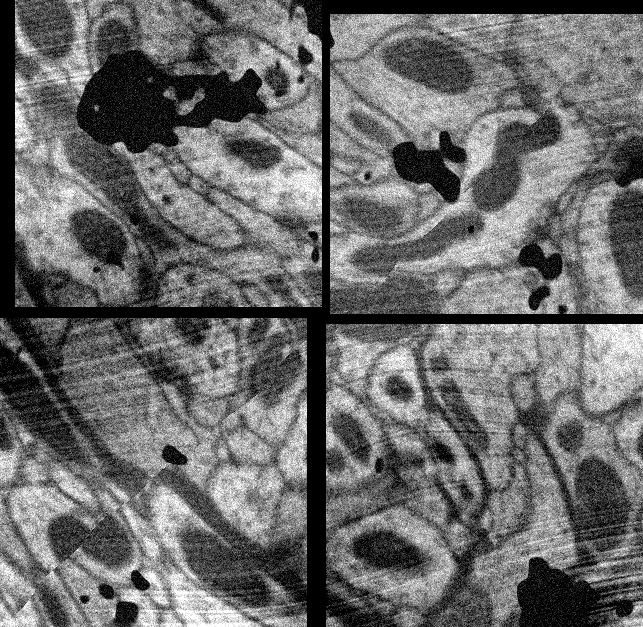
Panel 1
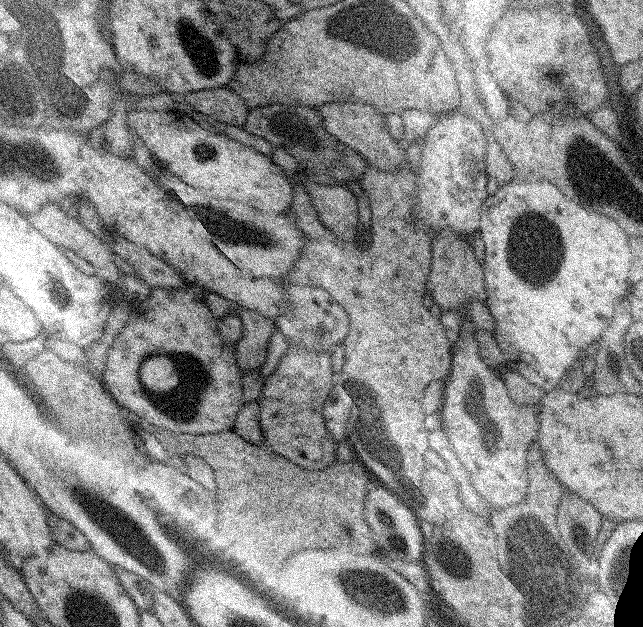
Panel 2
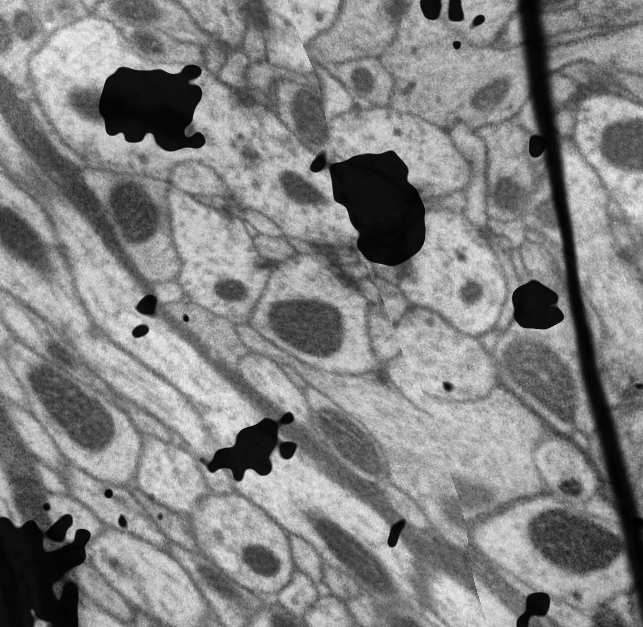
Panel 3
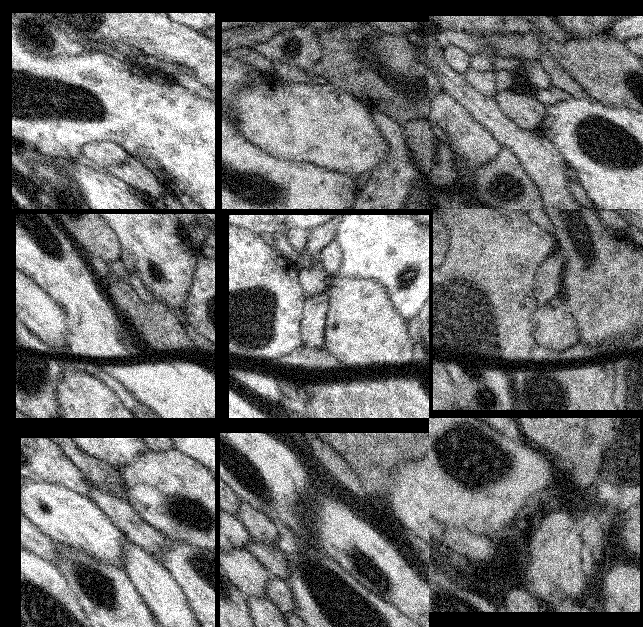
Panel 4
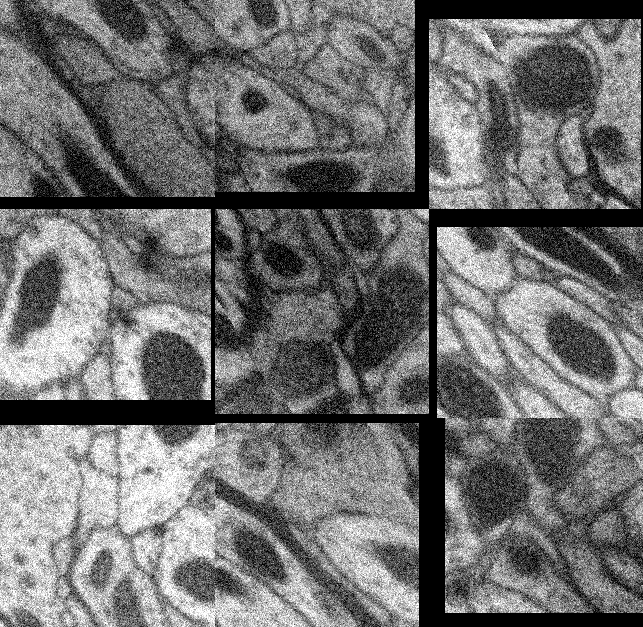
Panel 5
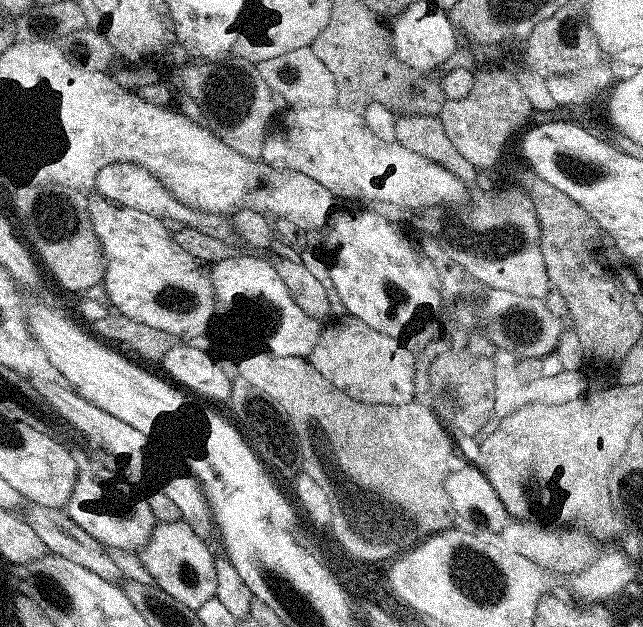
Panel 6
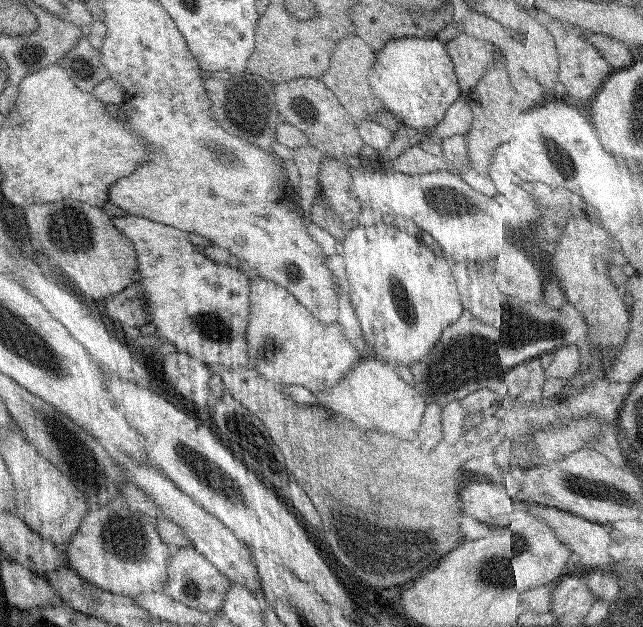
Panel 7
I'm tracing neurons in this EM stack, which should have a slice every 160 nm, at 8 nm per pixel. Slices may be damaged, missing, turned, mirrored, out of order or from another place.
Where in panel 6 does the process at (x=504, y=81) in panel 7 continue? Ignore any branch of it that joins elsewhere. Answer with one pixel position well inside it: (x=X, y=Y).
(x=499, y=101)

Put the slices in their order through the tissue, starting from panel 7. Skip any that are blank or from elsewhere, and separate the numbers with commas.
7, 6, 3, 4, 2, 5, 1

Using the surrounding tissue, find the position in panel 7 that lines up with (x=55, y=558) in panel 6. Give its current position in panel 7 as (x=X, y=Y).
(x=37, y=592)

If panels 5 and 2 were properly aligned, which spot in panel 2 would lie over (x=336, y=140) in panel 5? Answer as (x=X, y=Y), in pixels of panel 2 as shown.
(x=293, y=206)

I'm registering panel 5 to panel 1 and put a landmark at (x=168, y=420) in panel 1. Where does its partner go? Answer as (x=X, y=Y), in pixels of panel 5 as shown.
(x=200, y=170)

